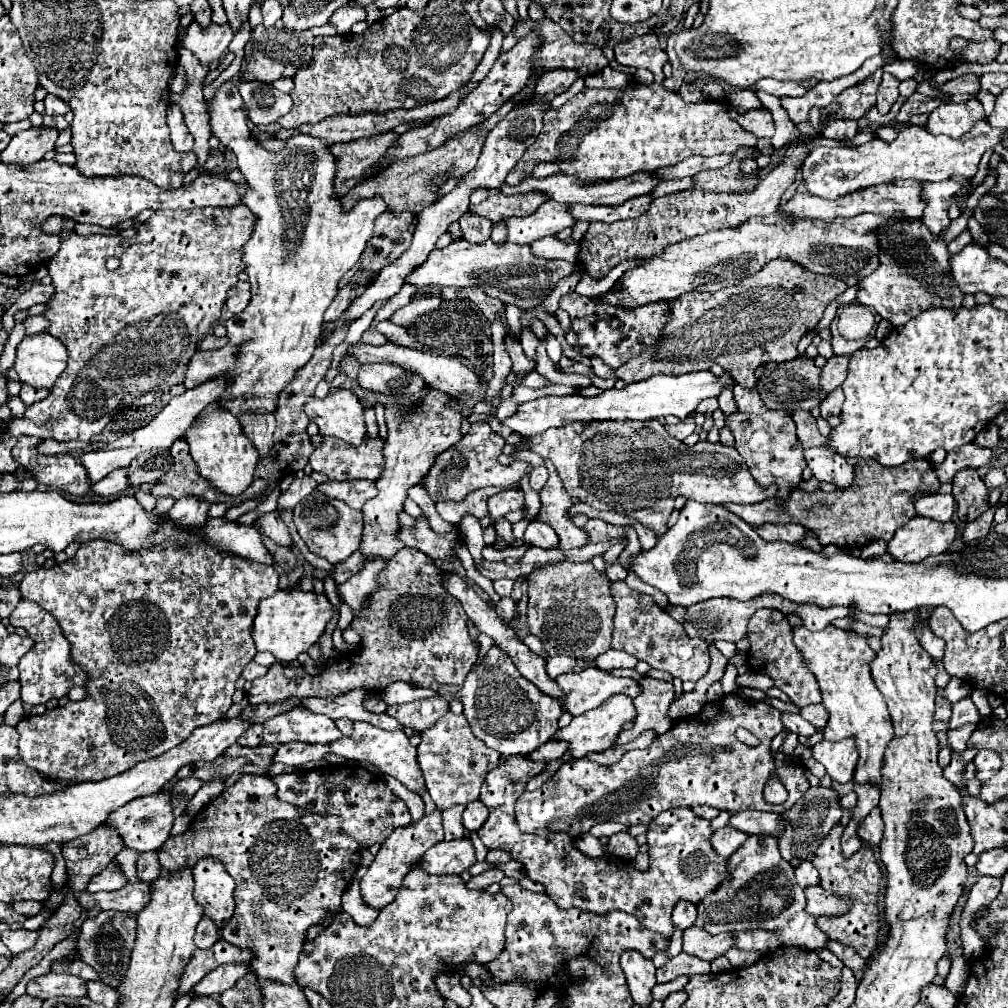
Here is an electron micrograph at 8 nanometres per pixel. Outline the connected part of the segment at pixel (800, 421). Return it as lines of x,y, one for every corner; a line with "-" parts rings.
795,410
793,412
793,420
797,424
797,438
803,444
803,448
825,444
825,436
819,434
815,418
811,416
811,412
807,412
807,410

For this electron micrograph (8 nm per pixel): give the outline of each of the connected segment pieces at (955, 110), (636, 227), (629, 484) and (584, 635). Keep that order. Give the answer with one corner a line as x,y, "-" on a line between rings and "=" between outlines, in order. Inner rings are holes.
977,100
967,102
943,102
939,104
927,120
927,130
933,134
945,134
951,138
961,138
975,120
985,118
983,106
=
795,142
787,150
787,158
775,166
769,174
765,174
759,182
759,188
755,192
743,192
743,194
717,194
707,190
685,190
681,194
669,194
663,198
653,198
651,206
645,214
633,220
621,220
621,222
591,222
589,230
585,232
581,240
579,250
579,264
591,272
591,278
599,280
603,278
613,266
617,266
623,260
641,258
641,254
657,254
663,252
667,246
681,242
685,238
709,232
709,230
721,230
735,224
743,224
751,216
769,216
775,214
783,192
795,182
797,166
803,162
803,158
809,154
809,150
799,142
=
593,420
593,422
571,422
559,426
557,430
545,430
543,434
523,438
531,452
539,454
543,460
553,462
563,488
569,496
589,504
595,510
613,510
631,520
653,530
657,536
667,532
667,520
673,512
673,500
685,496
703,504
755,504
771,496
771,490
759,488
755,478
749,474
747,464
743,464
741,454
733,446
721,442
697,442
695,446
685,446
681,440
667,434
667,428
657,420
=
555,562
535,568
531,574
527,574
527,622
529,632
537,636
543,644
543,650
549,656
567,654
573,658
597,658
599,654
607,652
611,646
611,628
613,628
613,616
615,616
615,600
611,596
611,582
601,576
589,562
575,564
575,562

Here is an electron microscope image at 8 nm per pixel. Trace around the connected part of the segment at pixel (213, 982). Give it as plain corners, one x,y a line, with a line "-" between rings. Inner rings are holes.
223,964
211,970
193,990
199,994
207,994
207,996
223,994
247,972
249,972
249,964

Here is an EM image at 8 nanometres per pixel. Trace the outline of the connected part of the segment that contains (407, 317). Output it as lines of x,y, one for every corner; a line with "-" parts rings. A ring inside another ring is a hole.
441,296
411,300
407,306
399,308
389,320
391,320
393,324
403,326
403,324
407,324
407,322
411,322
411,320
417,320
417,318
421,318
421,316
425,316
425,314
437,310
441,304
443,304
443,298
441,298

